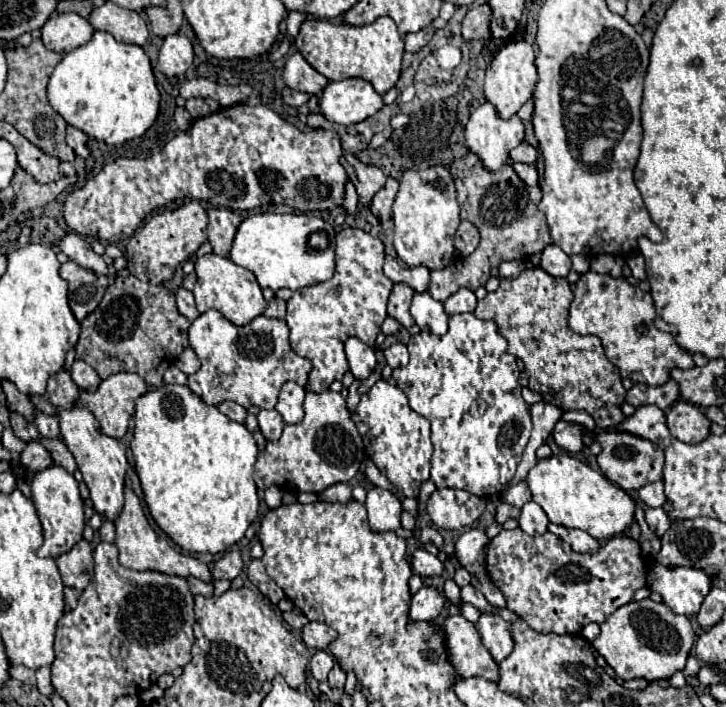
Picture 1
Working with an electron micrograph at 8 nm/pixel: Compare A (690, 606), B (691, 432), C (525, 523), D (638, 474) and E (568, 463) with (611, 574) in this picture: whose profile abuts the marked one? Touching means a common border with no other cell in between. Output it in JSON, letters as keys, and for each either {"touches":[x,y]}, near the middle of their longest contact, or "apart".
{"A":{"touches":[647,575]},"B":"apart","C":{"touches":[530,534]},"D":"apart","E":{"touches":[613,535]}}

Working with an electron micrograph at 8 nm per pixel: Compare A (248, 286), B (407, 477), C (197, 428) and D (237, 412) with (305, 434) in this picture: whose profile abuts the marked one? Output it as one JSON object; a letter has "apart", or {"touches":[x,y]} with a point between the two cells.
{"A":"apart","B":{"touches":[359,433]},"C":{"touches":[254,469]},"D":"apart"}

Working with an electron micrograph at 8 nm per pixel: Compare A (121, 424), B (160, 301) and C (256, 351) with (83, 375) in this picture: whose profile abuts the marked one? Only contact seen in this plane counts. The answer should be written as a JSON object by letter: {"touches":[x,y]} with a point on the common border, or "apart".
{"A":{"touches":[92,391]},"B":{"touches":[92,366]},"C":"apart"}

